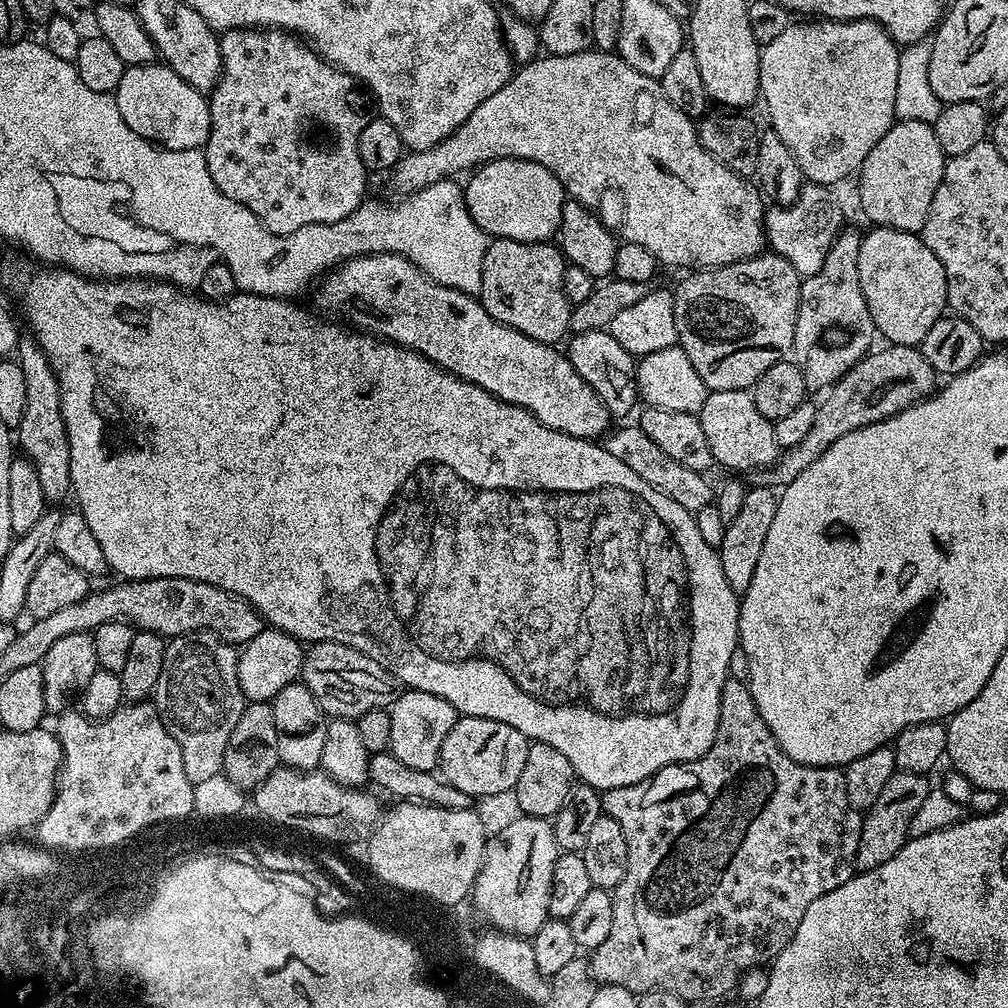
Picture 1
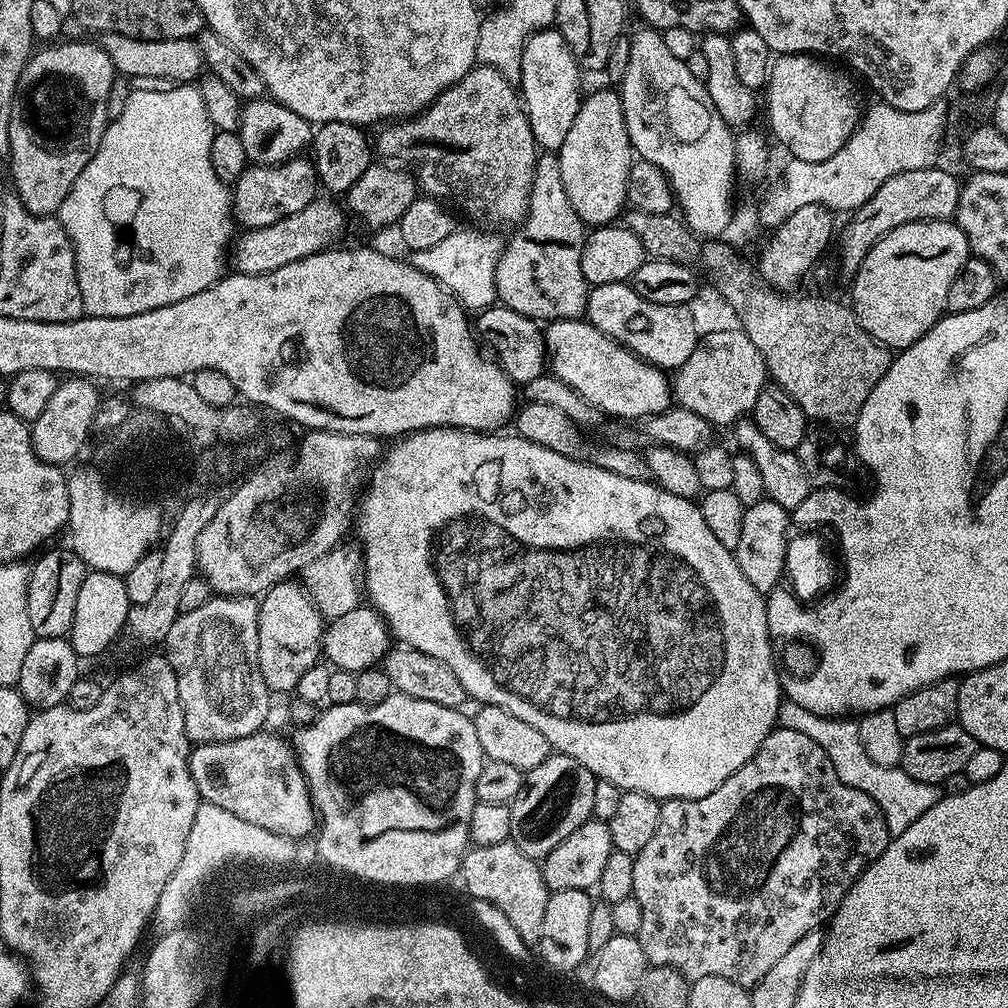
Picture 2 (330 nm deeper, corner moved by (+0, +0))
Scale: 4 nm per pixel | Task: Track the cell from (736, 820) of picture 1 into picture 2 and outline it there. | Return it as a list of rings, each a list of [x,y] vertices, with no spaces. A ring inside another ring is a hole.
[[[777,726],[754,758],[706,798],[661,803],[654,838],[634,856],[632,895],[644,907],[637,940],[655,963],[683,969],[689,981],[721,976],[751,989],[798,938],[827,925],[850,886],[886,850],[889,839],[886,818],[874,798],[842,782],[813,739]]]

